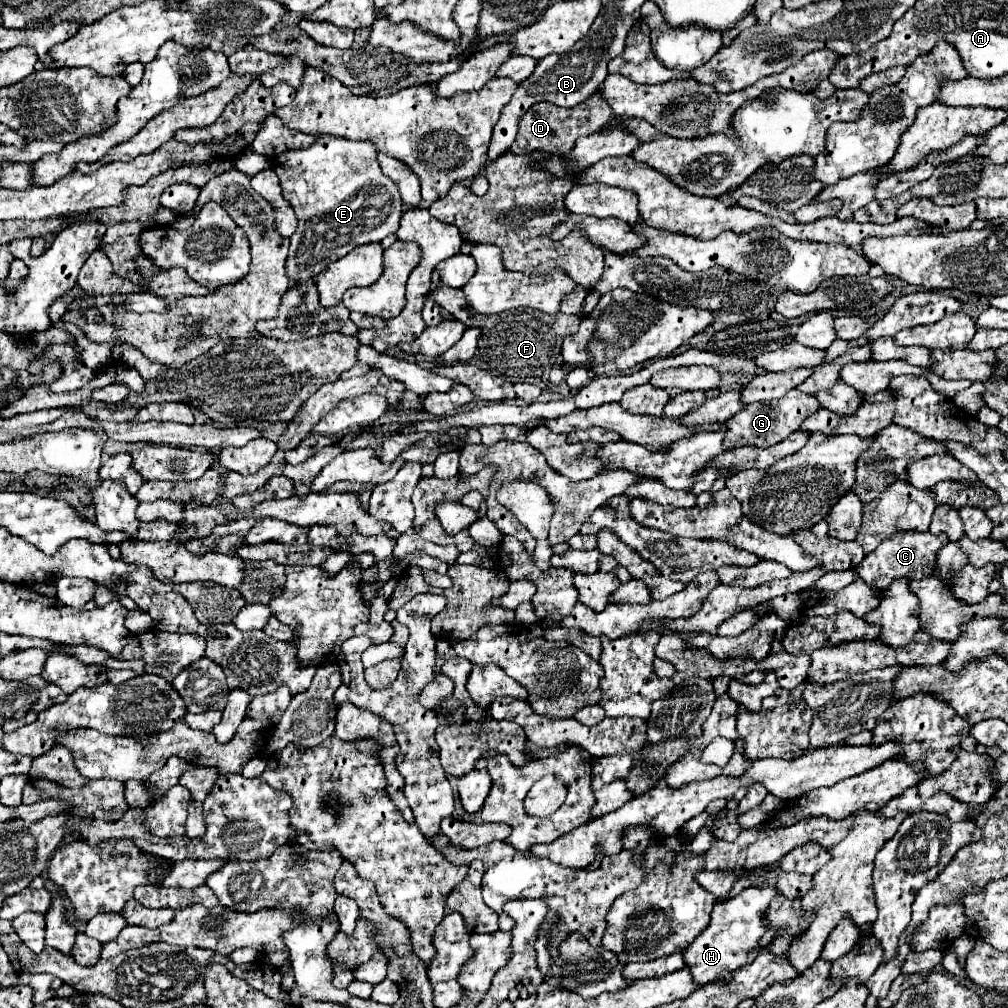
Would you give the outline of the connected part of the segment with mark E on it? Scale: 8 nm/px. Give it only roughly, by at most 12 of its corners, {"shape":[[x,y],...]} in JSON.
{"shape":[[322,135],[276,157],[298,227],[286,275],[316,279],[398,231],[374,143]]}

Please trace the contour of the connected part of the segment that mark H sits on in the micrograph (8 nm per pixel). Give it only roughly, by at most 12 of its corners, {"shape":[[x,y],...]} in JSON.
{"shape":[[746,887],[714,905],[684,951],[698,985],[752,961],[780,891]]}

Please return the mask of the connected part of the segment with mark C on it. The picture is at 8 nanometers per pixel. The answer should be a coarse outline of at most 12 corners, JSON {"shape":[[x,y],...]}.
{"shape":[[898,531],[858,575],[876,589],[932,575],[948,535]]}

